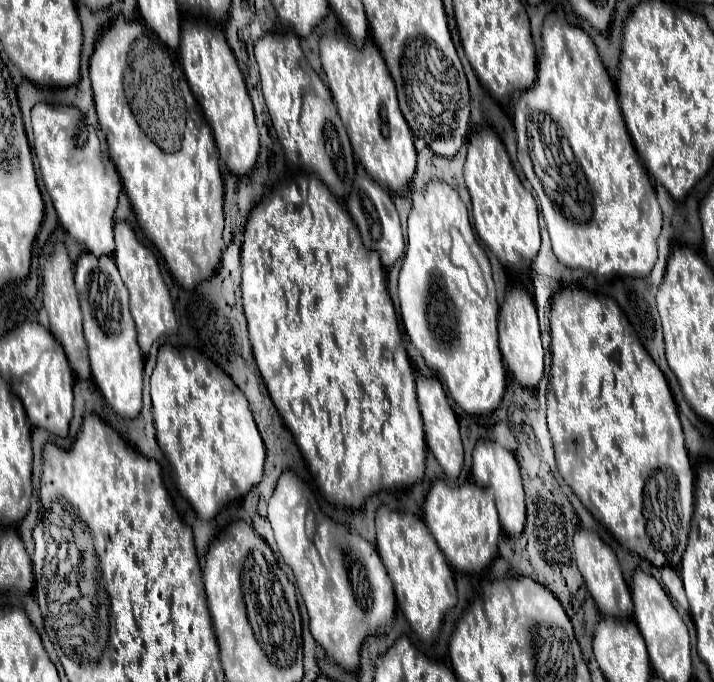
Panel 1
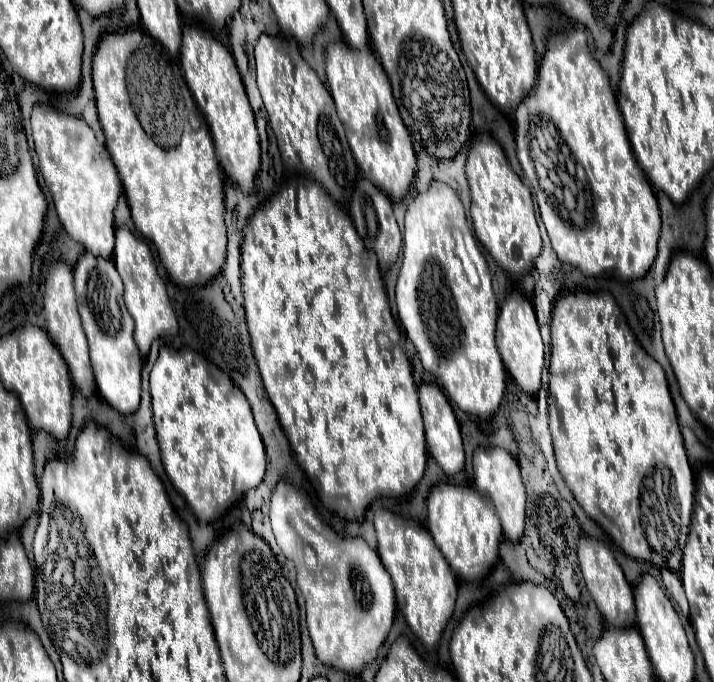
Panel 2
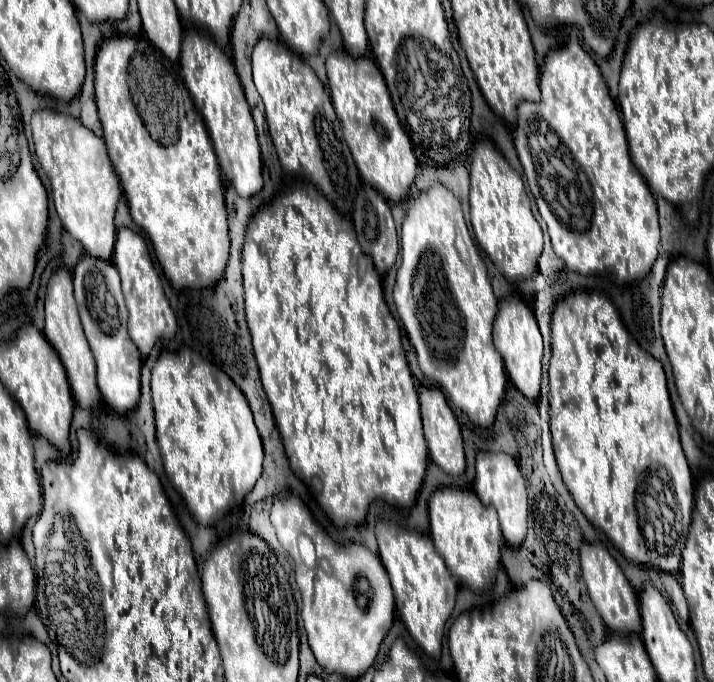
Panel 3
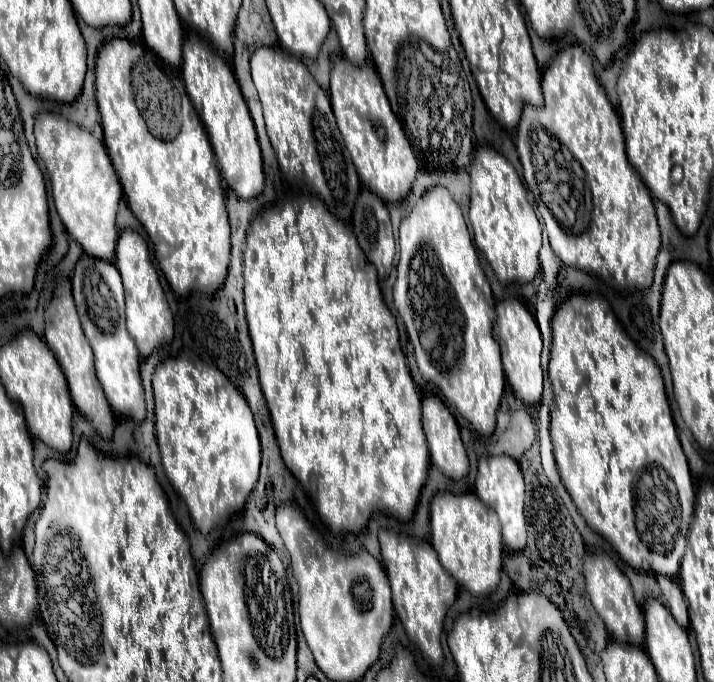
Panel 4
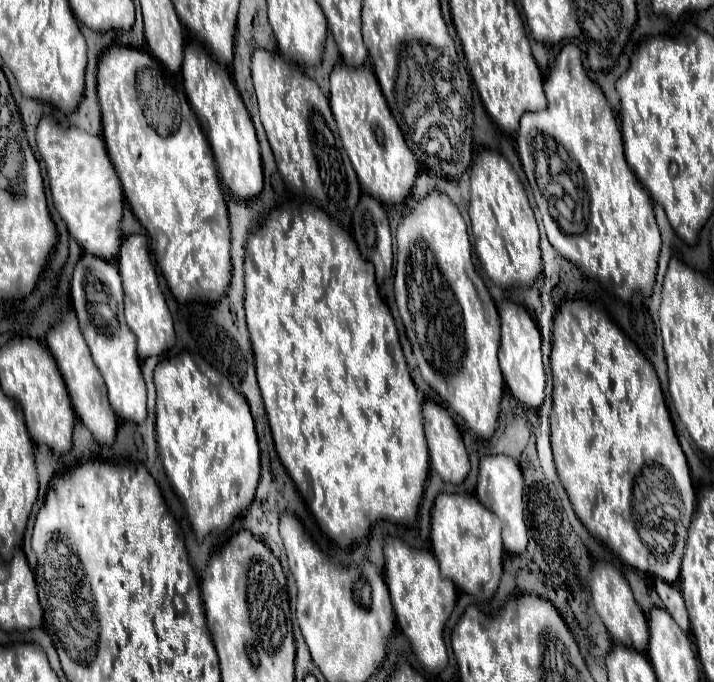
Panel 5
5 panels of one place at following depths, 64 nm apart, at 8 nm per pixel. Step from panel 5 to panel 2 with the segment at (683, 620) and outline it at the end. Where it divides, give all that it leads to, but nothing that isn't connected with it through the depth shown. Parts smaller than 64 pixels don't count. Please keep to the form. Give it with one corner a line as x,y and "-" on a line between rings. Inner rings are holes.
662,570
662,582
666,586
666,590
670,592
670,596
674,598
674,602
680,606
680,612
684,616
688,616
688,602
686,602
686,596
684,596
684,588
682,588
682,582
678,578
678,574
670,572
670,570

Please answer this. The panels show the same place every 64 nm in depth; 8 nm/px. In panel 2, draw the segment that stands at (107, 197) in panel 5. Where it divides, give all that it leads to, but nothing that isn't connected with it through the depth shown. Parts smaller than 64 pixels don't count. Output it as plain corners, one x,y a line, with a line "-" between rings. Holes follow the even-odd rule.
34,106
32,136
40,160
40,172
52,192
58,218
68,236
94,256
110,258
114,244
114,208
122,192
118,172
112,162
106,162
96,148
92,128
76,116
58,112
52,106

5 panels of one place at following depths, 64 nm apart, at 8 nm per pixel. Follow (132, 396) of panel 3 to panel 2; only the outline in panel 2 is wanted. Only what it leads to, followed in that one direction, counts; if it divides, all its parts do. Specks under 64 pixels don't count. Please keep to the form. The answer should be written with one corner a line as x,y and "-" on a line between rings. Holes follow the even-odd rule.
84,252
74,266
74,288
82,326
90,344
90,360
96,374
100,396
120,414
132,414
140,404
140,370
142,356
132,340
132,316
124,308
122,280
112,260
96,258

